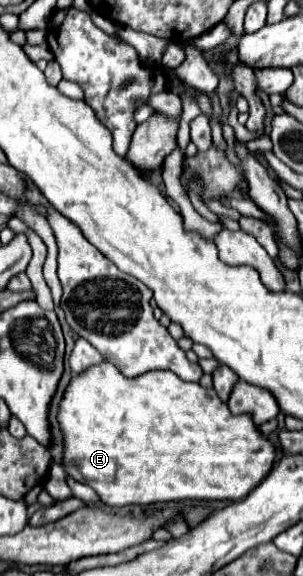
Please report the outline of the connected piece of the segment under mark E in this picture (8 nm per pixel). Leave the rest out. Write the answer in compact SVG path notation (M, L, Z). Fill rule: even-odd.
M109 361L97 363L71 377L59 403L57 421L63 433L65 473L83 479L109 507L169 501L239 501L271 471L275 459L275 447L257 431L251 417L233 417L211 389L183 381L171 371L149 371L127 379Z

